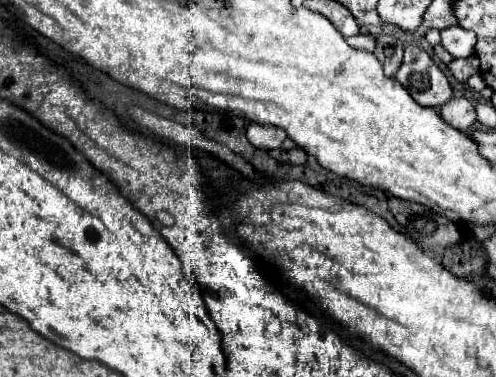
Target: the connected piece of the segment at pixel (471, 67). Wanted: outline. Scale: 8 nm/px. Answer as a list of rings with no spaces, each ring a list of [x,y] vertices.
[[[475,55],[467,57],[467,59],[453,59],[449,65],[449,71],[453,73],[453,77],[461,83],[465,83],[471,75],[479,73],[479,59]]]

